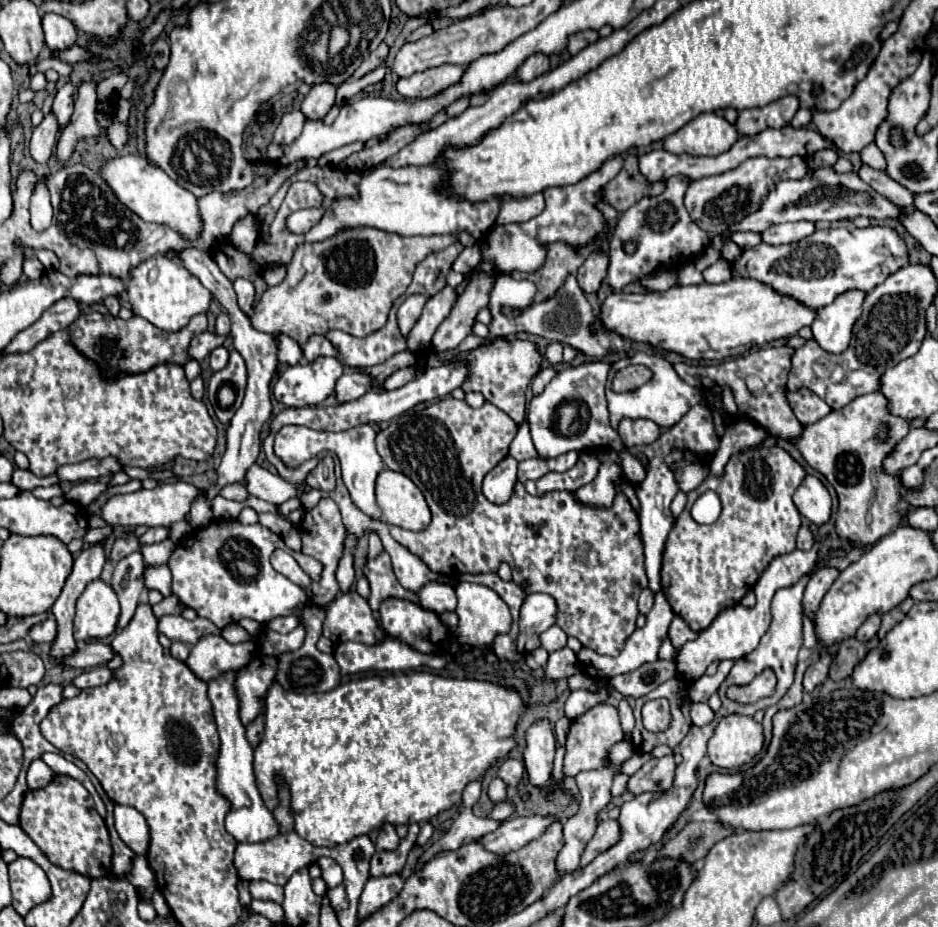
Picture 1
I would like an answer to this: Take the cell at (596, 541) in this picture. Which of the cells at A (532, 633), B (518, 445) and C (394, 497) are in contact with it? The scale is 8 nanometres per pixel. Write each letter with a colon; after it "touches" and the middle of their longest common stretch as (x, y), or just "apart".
A: touches (552, 599)
B: touches (512, 440)
C: touches (423, 496)

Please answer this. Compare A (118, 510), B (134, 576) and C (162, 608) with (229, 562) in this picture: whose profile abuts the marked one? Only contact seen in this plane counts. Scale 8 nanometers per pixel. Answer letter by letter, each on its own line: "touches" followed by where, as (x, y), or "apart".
A: touches (185, 537)
B: apart
C: touches (179, 599)

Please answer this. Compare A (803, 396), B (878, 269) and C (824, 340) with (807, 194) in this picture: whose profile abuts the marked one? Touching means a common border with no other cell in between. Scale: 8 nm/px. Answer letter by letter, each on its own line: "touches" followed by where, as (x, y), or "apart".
A: apart
B: touches (834, 222)
C: apart

